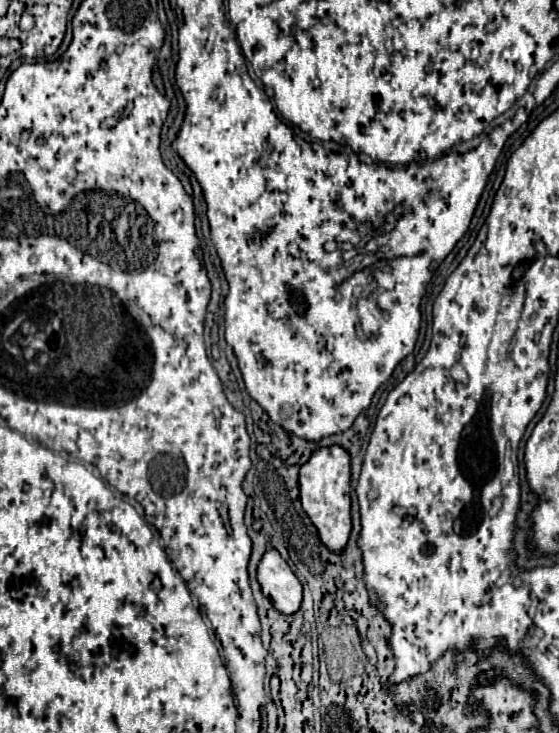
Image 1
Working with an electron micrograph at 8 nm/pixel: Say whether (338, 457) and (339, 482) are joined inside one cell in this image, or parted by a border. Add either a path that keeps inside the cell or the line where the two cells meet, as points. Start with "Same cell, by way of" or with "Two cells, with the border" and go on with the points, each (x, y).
Same cell, by way of (342, 478)

